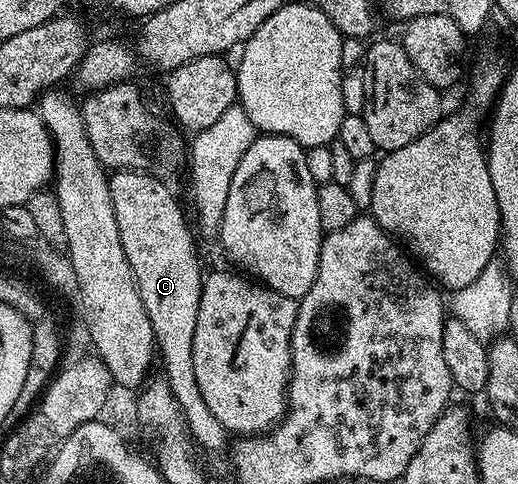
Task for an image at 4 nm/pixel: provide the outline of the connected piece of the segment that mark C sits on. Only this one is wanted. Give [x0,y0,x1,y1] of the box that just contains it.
[110,168,228,453]

